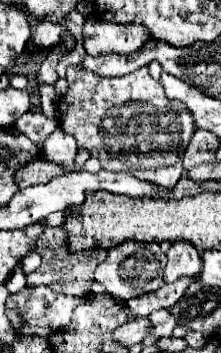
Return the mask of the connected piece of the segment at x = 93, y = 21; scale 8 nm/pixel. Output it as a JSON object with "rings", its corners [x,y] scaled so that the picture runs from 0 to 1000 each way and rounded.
{"rings":[[[407,48],[371,82],[380,139],[398,156],[570,156],[633,139],[679,110],[679,88],[643,71],[507,71],[489,59],[443,59],[443,48]]]}

